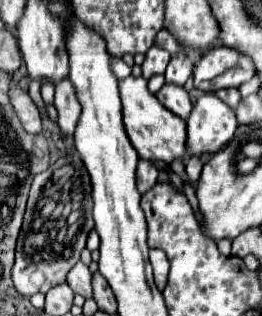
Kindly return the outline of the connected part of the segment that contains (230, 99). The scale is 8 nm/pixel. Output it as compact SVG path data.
M220 89L216 95L218 95L230 109L236 109L236 107L238 107L238 101L242 99L238 89Z

